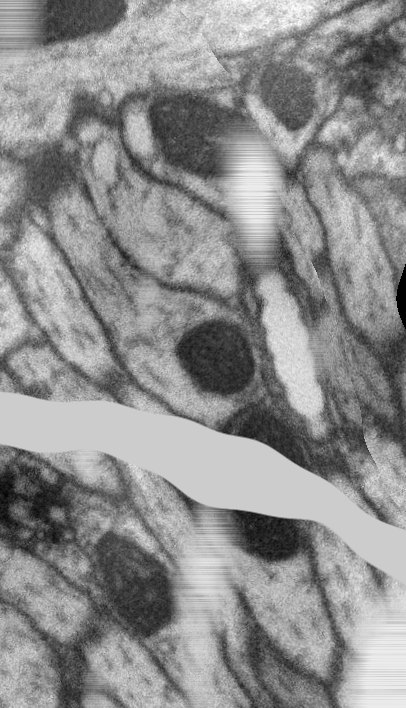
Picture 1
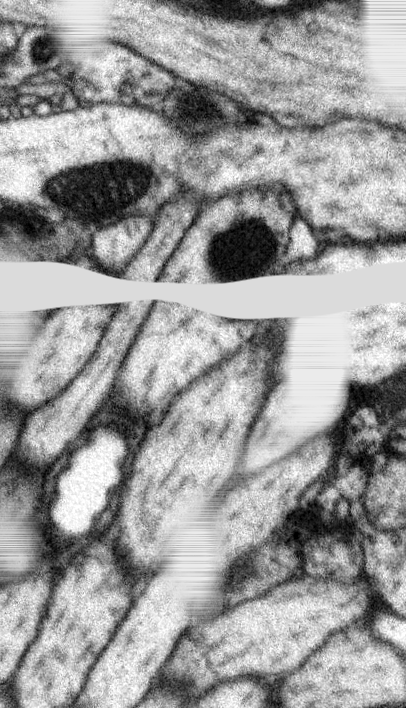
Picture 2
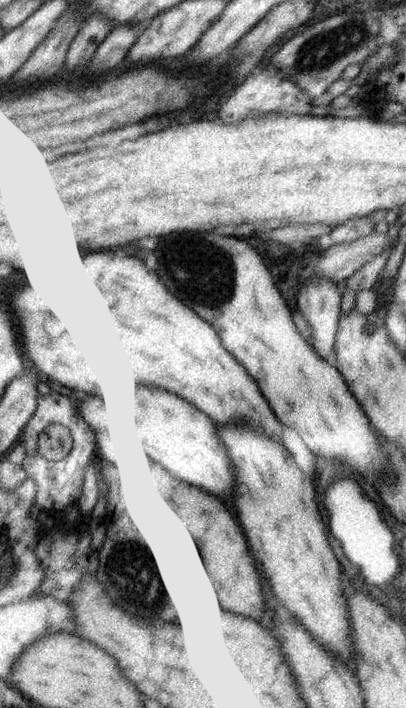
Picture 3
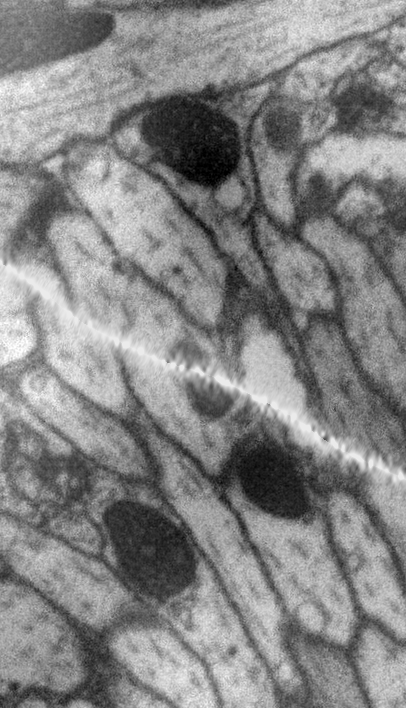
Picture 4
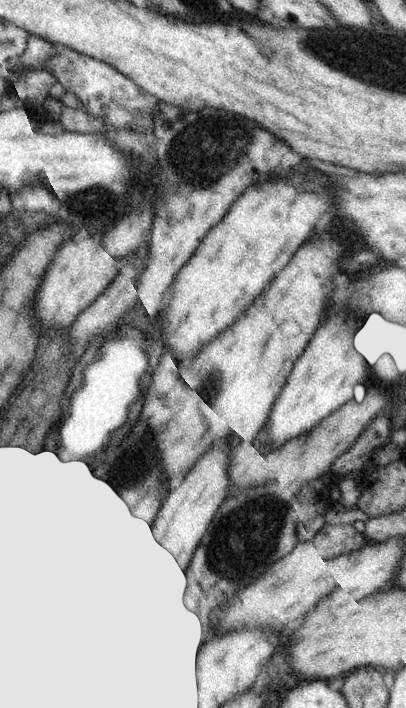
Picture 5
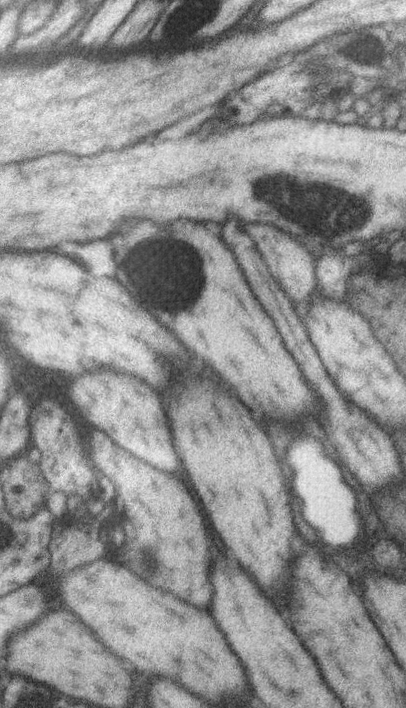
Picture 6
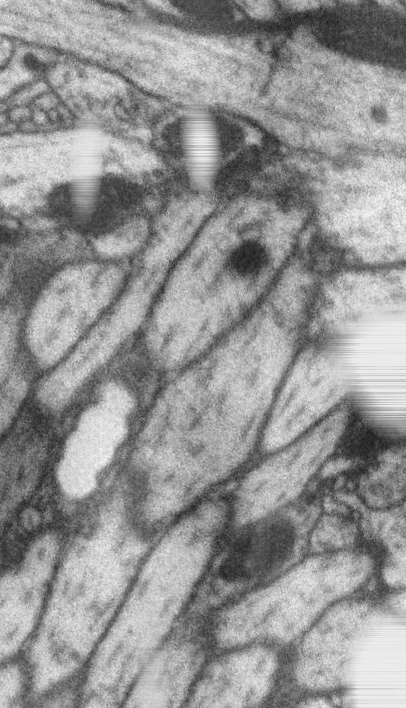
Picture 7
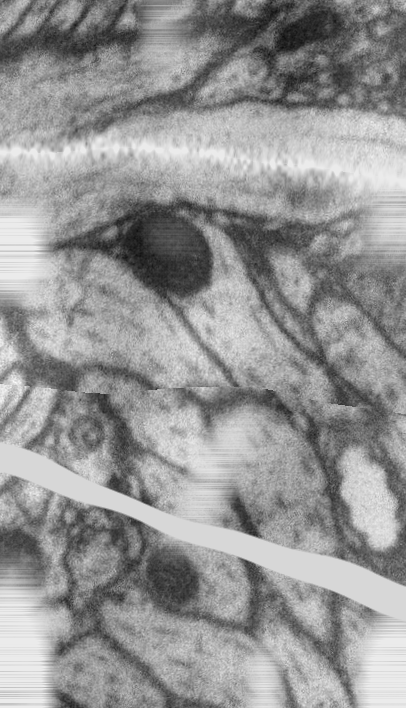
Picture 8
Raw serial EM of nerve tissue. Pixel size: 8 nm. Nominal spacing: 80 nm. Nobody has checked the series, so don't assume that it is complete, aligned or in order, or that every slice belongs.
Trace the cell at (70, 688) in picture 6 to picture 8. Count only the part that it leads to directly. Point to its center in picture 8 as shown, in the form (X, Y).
(92, 674)

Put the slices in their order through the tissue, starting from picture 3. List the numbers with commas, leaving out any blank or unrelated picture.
3, 8, 6, 2, 7, 5, 4, 1

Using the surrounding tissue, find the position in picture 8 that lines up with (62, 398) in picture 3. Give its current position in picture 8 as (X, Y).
(64, 381)

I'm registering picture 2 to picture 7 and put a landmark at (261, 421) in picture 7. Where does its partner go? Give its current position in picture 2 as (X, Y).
(253, 428)

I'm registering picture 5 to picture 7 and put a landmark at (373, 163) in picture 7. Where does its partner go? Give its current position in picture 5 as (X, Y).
(387, 174)

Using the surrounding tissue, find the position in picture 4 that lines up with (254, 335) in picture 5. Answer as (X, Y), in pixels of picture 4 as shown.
(148, 327)

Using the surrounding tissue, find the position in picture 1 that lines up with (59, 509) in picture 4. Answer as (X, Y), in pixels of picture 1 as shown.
(48, 540)

